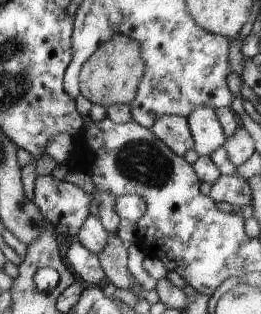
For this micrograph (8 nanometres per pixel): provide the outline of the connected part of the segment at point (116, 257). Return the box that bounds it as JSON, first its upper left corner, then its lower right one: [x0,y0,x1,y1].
[99,234,135,291]

